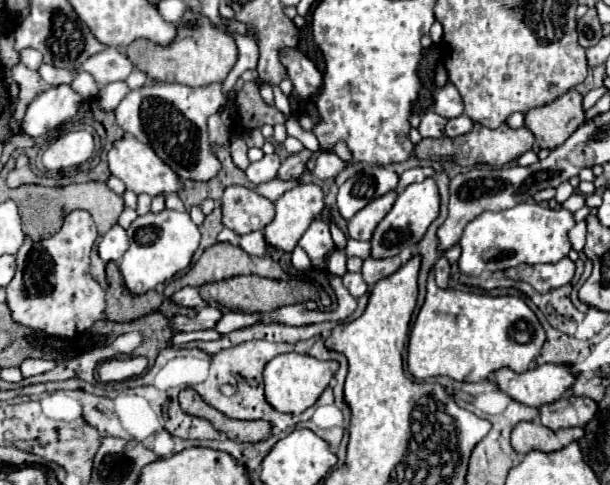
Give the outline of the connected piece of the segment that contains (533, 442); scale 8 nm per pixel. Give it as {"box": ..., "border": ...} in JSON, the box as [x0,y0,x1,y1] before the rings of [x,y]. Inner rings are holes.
{"box":[512,422,584,454],"border":[[[518,422],[512,430],[512,448],[518,454],[526,454],[530,450],[552,452],[564,448],[574,440],[580,440],[582,436],[584,428],[562,428],[554,432],[536,422]]]}

